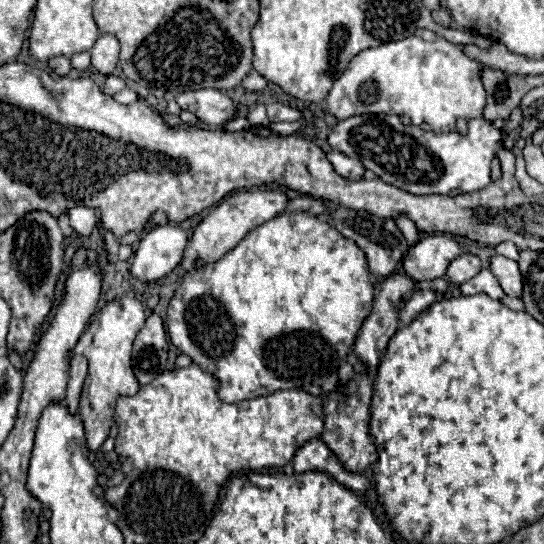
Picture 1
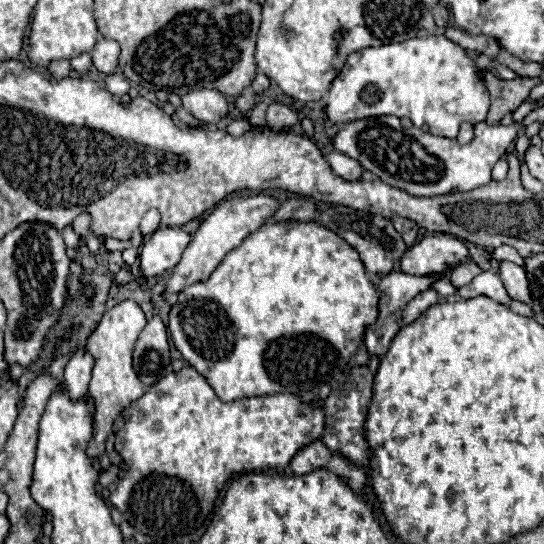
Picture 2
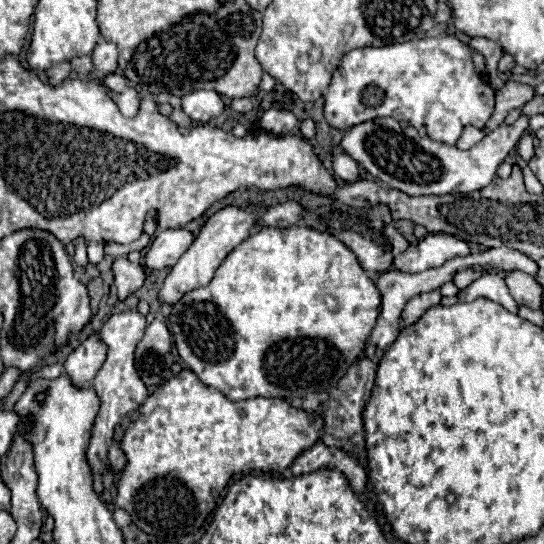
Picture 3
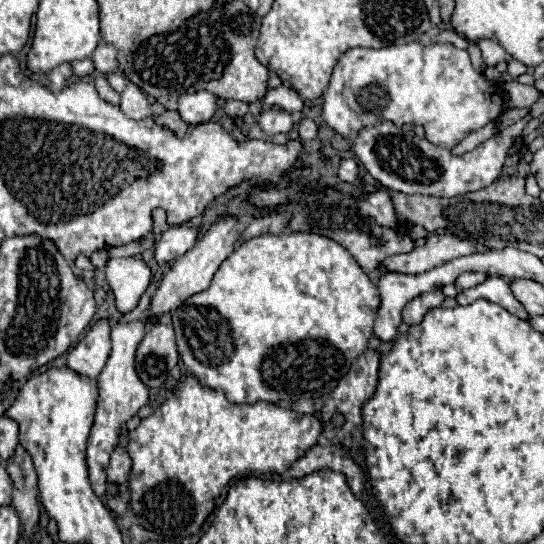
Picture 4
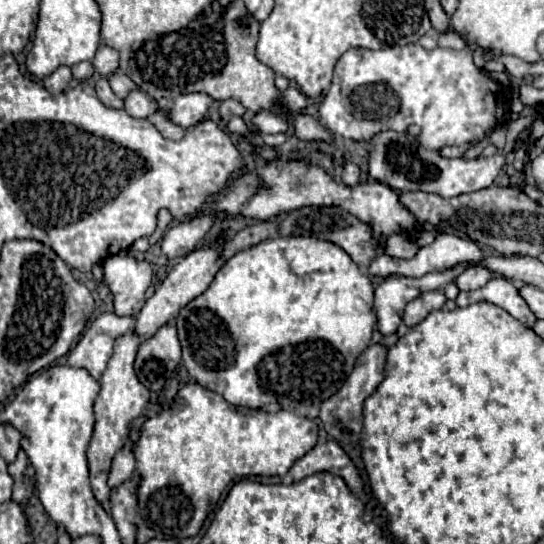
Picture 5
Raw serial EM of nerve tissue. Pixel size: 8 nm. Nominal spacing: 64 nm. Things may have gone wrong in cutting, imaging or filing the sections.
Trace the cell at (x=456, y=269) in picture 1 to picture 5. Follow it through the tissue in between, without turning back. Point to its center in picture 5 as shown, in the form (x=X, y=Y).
(x=476, y=277)

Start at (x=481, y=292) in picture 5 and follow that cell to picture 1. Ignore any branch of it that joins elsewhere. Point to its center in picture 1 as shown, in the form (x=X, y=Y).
(x=484, y=283)

